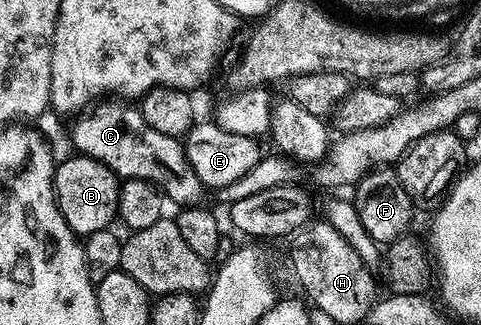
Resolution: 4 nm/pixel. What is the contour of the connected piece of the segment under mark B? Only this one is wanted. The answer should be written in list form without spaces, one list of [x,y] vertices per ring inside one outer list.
[[[72,156],[66,162],[58,161],[53,172],[53,191],[57,197],[59,212],[63,212],[63,220],[78,236],[91,232],[108,230],[118,217],[117,205],[121,182],[111,168],[107,168],[99,160],[84,156]]]

